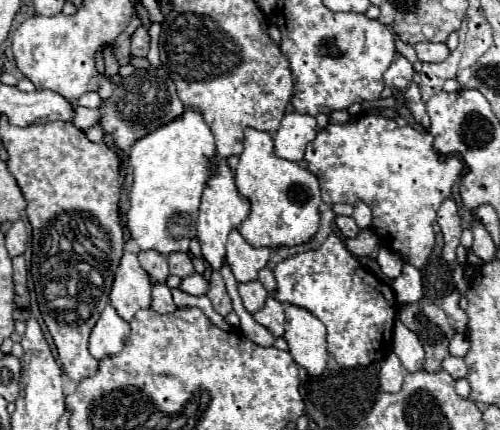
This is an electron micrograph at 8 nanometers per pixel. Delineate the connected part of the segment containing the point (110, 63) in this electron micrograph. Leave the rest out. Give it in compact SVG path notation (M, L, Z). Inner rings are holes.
M106 46L105 50L103 50L103 58L104 58L104 65L105 65L105 77L110 81L111 78L118 74L119 71L119 64L113 54L112 47Z

